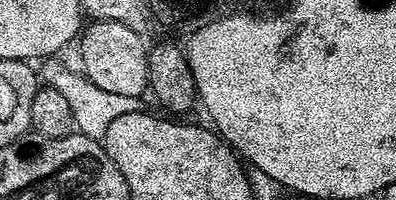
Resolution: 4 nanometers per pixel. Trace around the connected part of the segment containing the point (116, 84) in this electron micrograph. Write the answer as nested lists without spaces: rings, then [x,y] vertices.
[[[97,20],[88,23],[78,37],[79,56],[83,59],[81,72],[103,90],[112,94],[142,97],[148,91],[147,53],[144,37],[129,26],[112,20]]]

